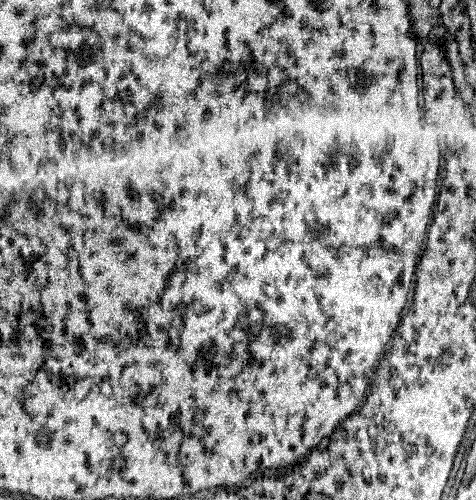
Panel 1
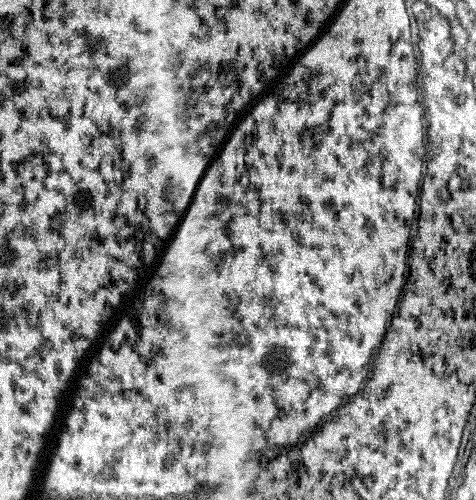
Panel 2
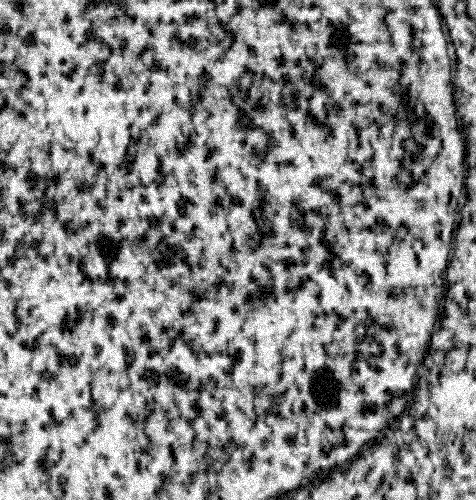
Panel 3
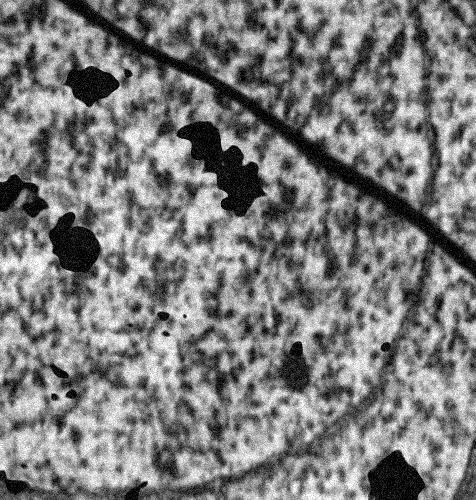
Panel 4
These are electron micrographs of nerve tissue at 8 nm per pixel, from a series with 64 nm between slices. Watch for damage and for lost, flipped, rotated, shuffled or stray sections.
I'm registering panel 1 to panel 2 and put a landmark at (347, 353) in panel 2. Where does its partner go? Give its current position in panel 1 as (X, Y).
(348, 370)

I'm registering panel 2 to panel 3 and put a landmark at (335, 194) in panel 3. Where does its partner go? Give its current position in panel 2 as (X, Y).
(291, 168)

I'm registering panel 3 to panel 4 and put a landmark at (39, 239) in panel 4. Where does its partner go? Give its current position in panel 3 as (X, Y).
(61, 273)

